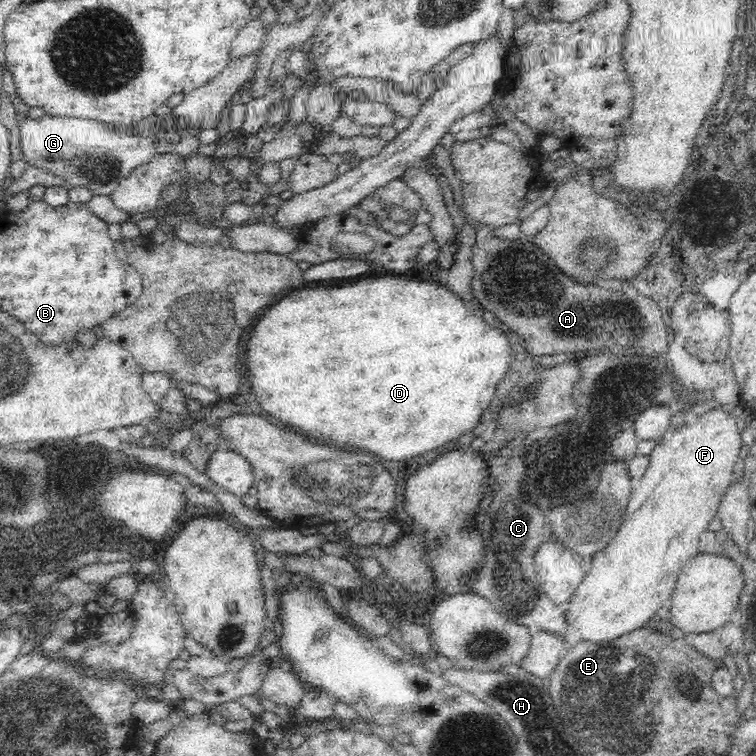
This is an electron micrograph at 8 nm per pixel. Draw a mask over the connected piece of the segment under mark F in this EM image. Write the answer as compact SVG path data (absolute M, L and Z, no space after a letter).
M714 408L706 414L702 414L698 418L696 424L690 424L690 426L682 426L674 432L664 433L662 442L657 443L656 450L650 454L650 466L648 466L648 472L642 476L642 478L634 485L634 489L631 492L626 510L624 511L621 525L619 526L618 532L614 536L614 539L598 553L592 556L592 559L587 562L587 574L586 577L580 583L580 586L574 591L572 598L570 598L570 607L566 611L565 620L568 628L577 630L580 633L581 640L590 641L592 643L601 643L606 641L616 640L619 636L624 636L637 628L644 627L646 622L652 622L659 616L654 616L654 612L662 606L663 602L670 600L671 594L673 593L678 576L682 573L683 567L691 557L700 554L699 550L699 537L708 529L710 520L717 514L718 506L724 494L728 490L728 487L733 484L733 472L734 467L738 464L738 459L745 455L747 447L742 443L740 437L740 430L738 430L738 422L732 414L724 412L722 408Z

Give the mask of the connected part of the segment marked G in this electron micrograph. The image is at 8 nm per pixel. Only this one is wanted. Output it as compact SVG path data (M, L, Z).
M16 115L16 120L20 129L20 148L28 165L60 176L72 187L85 186L94 195L109 196L122 178L157 155L158 141L128 134L130 128L117 130L112 124L64 116L44 115L40 120L32 120L28 115L24 118Z

